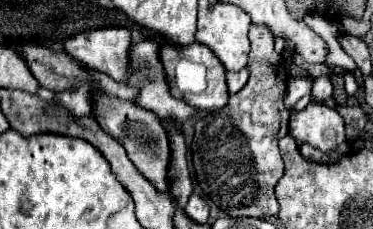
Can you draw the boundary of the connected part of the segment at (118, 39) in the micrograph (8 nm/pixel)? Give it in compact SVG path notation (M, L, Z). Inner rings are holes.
M102 27L96 31L82 31L70 37L64 43L66 53L76 61L82 61L86 67L110 75L114 81L126 81L128 67L128 49L130 49L130 31L126 27Z

